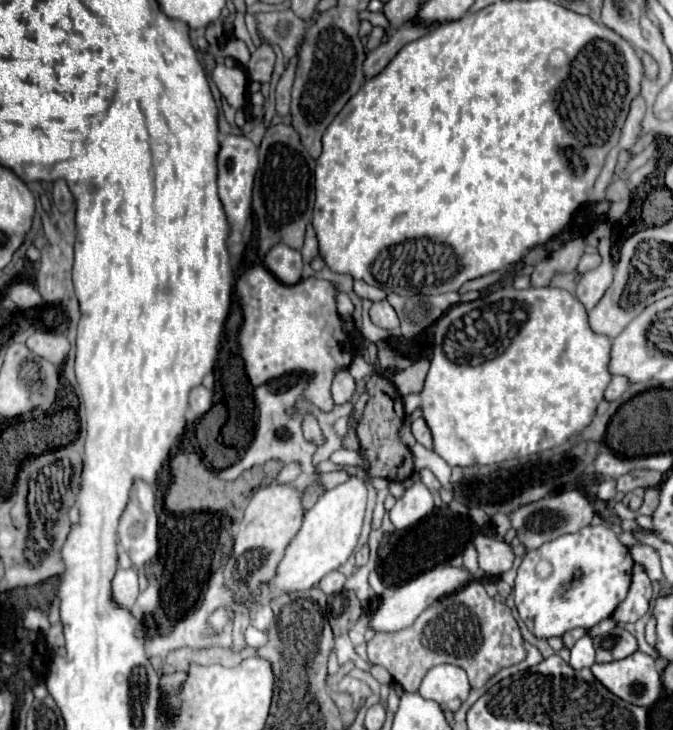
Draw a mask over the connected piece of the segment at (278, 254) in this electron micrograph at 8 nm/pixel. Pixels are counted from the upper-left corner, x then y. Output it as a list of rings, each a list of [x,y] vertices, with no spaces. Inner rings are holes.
[[[276,244],[268,256],[264,258],[264,266],[282,282],[282,284],[298,284],[302,280],[302,256],[298,250]]]

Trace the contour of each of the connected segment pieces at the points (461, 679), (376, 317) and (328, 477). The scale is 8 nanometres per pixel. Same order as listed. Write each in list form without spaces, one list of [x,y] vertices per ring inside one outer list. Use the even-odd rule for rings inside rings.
[[[440,664],[432,668],[418,690],[420,696],[436,700],[440,708],[448,708],[452,712],[456,712],[462,700],[468,698],[468,692],[470,684],[466,672],[452,664]]]
[[[382,300],[382,302],[374,302],[372,308],[370,308],[370,320],[380,326],[380,328],[386,328],[390,332],[396,332],[400,328],[398,324],[398,316],[394,312],[394,308],[388,304],[388,300]]]
[[[336,470],[336,472],[322,474],[322,476],[318,478],[318,484],[320,484],[322,488],[334,488],[334,486],[346,482],[346,480],[348,480],[348,474],[346,474],[344,470]]]

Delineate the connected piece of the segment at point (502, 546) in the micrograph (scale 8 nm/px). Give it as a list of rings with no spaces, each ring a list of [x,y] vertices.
[[[476,534],[472,538],[472,546],[478,554],[478,566],[486,576],[500,576],[510,570],[514,552],[506,542],[486,534]]]

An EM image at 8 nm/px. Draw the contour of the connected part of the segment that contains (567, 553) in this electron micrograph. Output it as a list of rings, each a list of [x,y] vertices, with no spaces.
[[[586,526],[576,534],[560,536],[558,540],[542,544],[538,550],[526,552],[514,586],[514,600],[520,618],[530,628],[530,632],[538,638],[562,636],[572,628],[590,630],[604,618],[610,618],[616,606],[626,598],[630,578],[632,578],[634,560],[628,548],[616,538],[614,530],[608,526]]]

